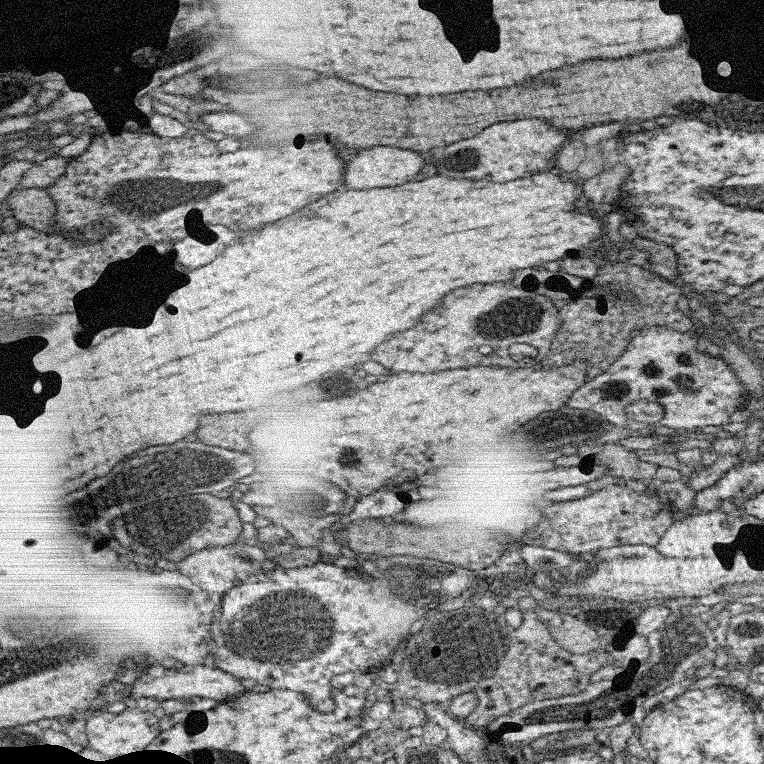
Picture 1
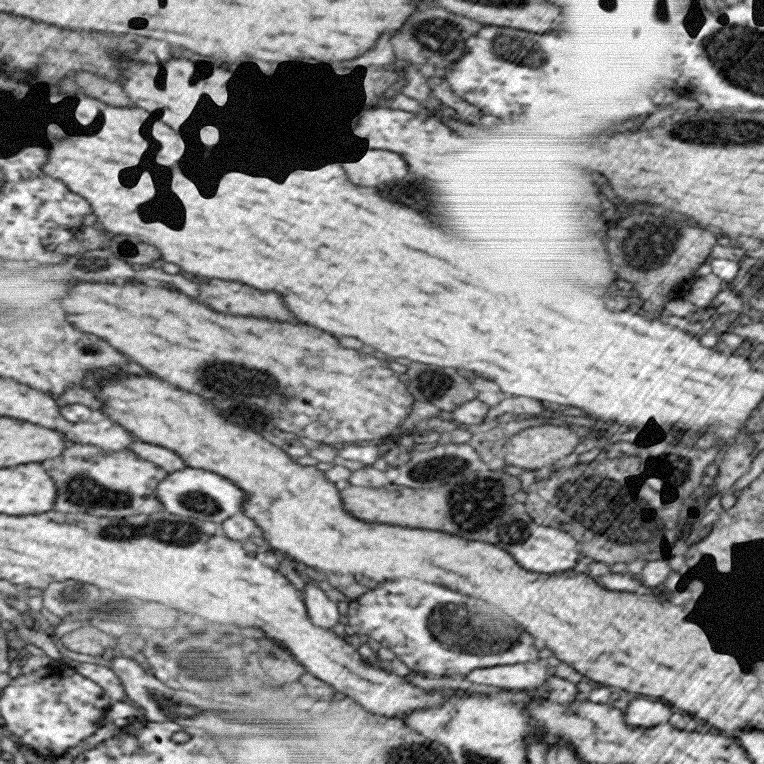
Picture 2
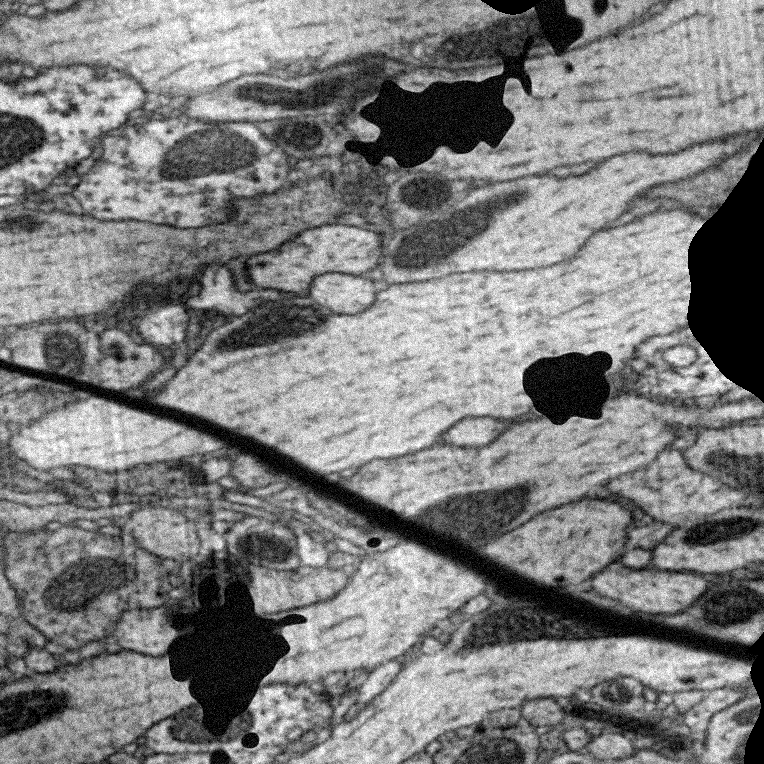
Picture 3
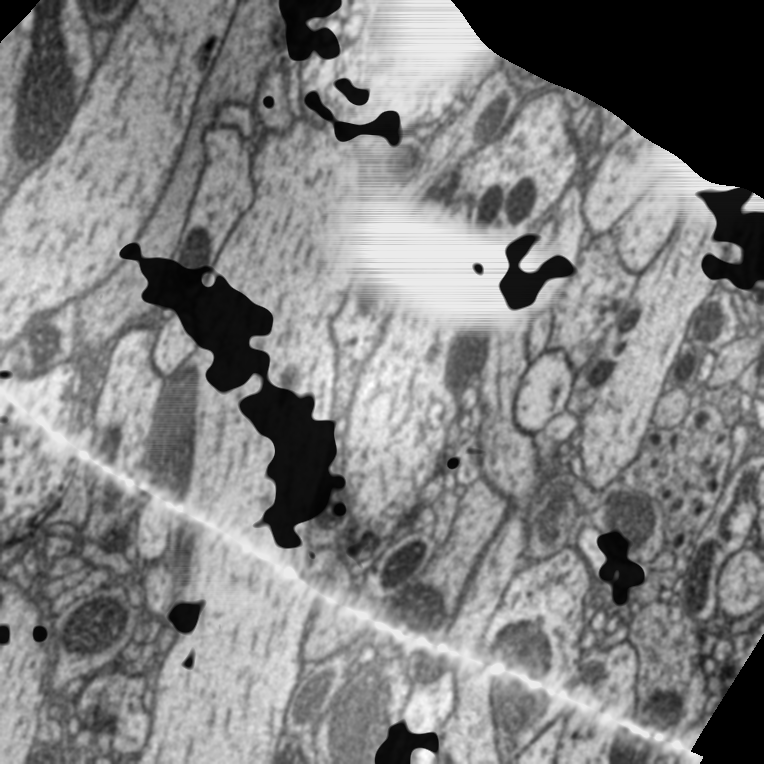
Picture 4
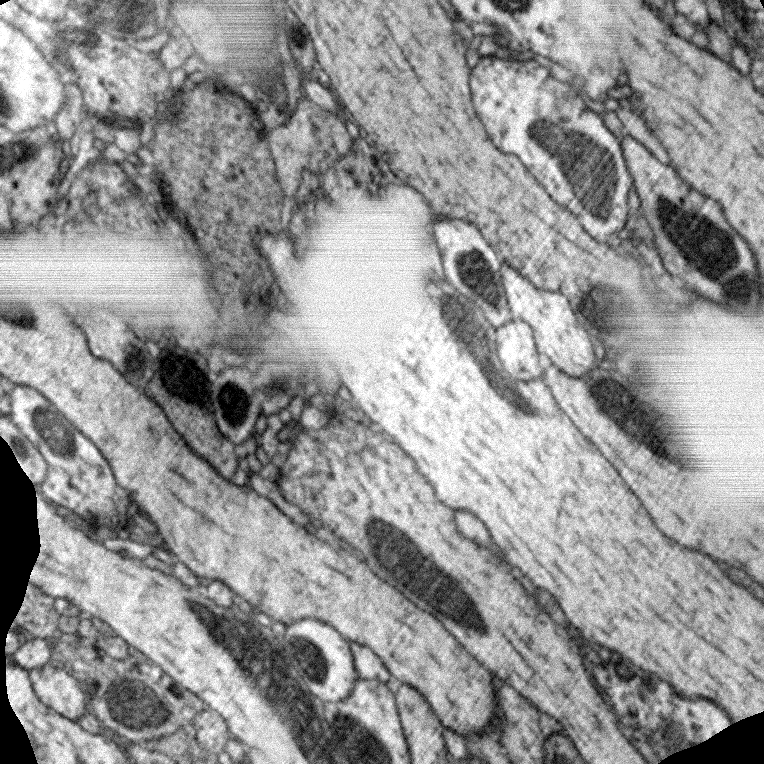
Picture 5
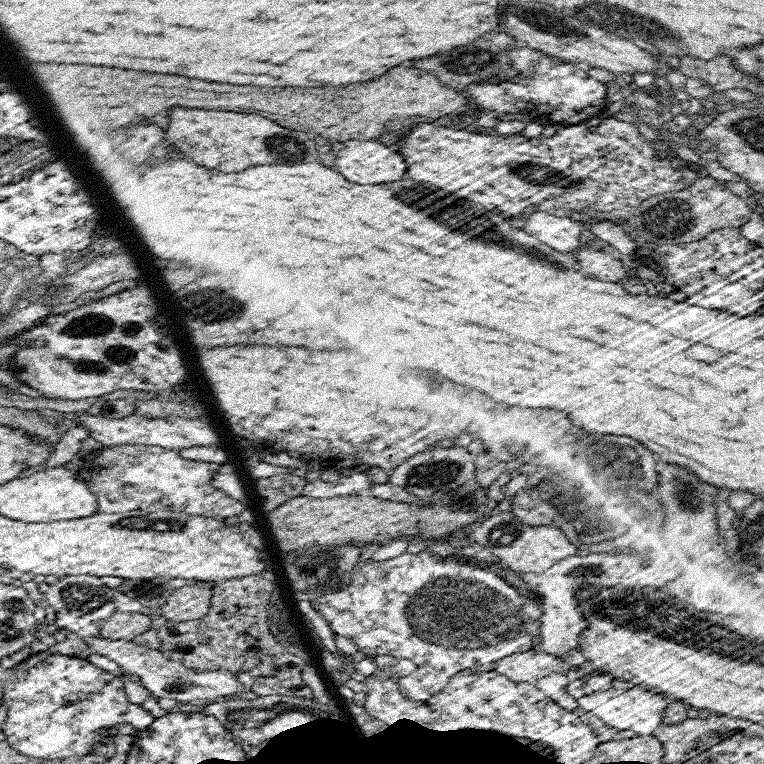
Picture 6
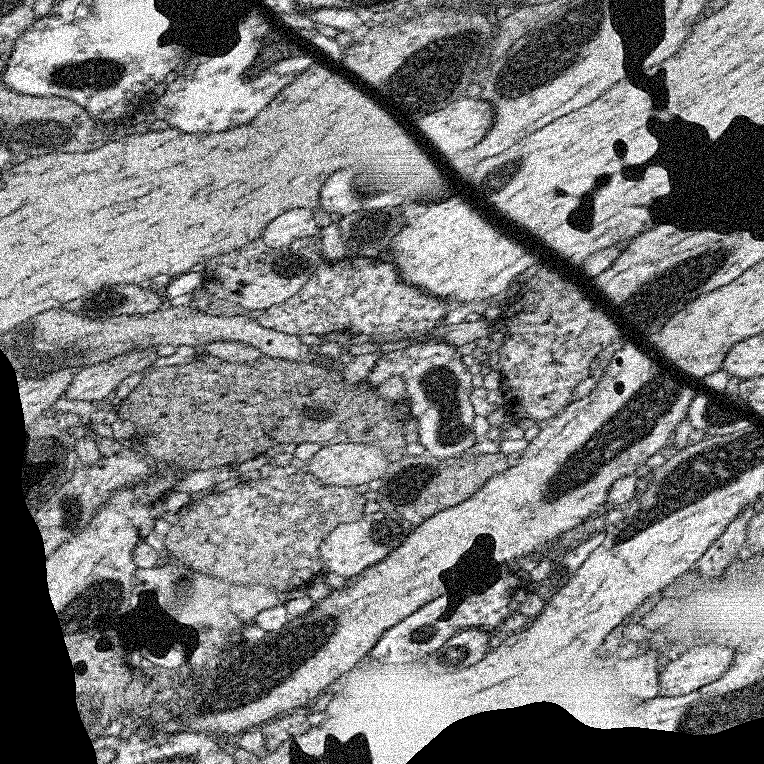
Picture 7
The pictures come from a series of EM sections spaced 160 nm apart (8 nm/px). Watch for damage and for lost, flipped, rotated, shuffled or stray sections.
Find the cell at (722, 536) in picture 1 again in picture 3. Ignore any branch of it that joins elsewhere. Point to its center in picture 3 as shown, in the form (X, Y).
(731, 619)

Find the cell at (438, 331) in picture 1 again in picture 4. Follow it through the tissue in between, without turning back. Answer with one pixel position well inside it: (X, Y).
(357, 328)

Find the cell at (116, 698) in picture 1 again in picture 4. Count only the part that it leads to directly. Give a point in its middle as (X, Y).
(540, 756)

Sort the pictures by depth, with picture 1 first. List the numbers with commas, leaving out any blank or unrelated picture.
1, 6, 4, 2, 3, 5, 7

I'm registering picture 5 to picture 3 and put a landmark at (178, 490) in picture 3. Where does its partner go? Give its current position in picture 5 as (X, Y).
(235, 299)

